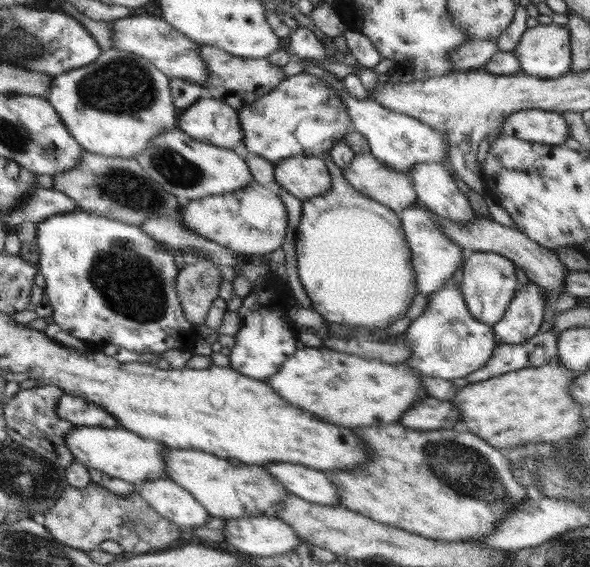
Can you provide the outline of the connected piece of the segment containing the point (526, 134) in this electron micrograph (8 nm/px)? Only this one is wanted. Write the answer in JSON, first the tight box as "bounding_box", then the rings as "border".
{"bounding_box":[502,109,569,147],"border":[[[526,109],[512,113],[502,123],[502,135],[518,137],[533,146],[564,147],[569,128],[560,112]]]}

